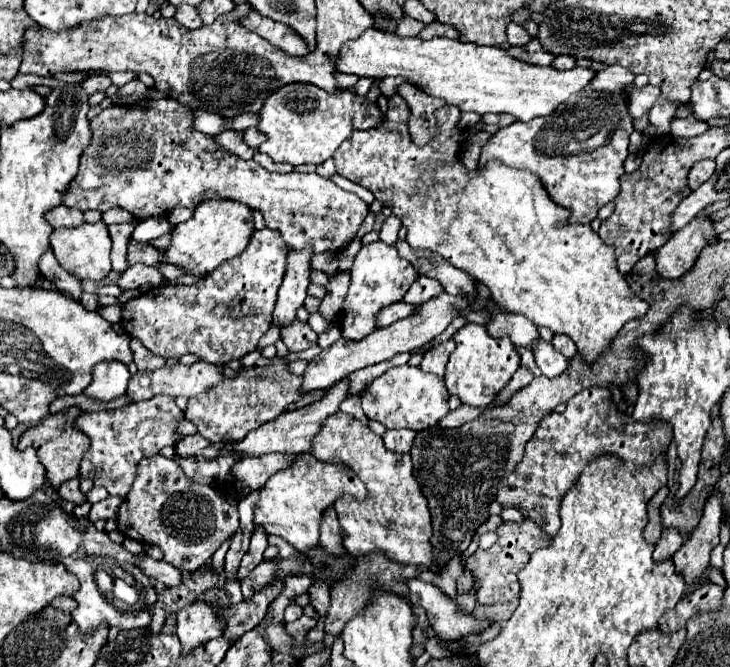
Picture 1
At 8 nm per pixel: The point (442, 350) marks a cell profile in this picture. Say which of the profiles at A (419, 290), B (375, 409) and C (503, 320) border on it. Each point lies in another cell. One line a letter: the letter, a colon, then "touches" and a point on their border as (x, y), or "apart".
A: apart
B: touches (431, 373)
C: apart

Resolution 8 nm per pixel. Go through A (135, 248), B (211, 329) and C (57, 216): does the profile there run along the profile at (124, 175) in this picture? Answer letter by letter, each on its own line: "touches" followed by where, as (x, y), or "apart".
A: apart
B: touches (280, 235)
C: touches (73, 208)

